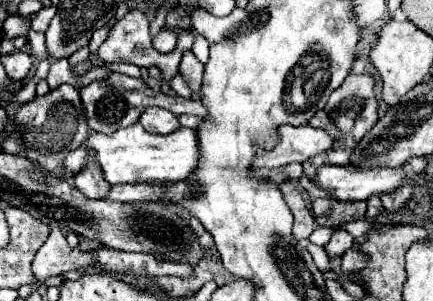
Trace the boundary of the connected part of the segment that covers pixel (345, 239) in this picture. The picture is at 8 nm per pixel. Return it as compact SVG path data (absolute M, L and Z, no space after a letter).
M339 229L336 232L336 239L334 234L334 241L329 241L325 246L325 250L328 251L328 255L338 255L342 257L345 251L352 247L354 237L343 229Z

